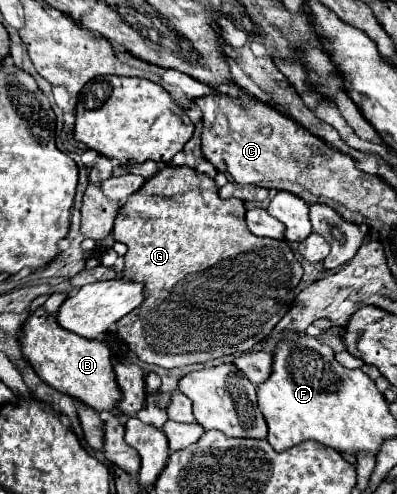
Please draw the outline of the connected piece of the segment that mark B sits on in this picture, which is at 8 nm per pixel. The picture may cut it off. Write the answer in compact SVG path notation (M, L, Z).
M37 309L33 315L29 315L27 323L21 329L19 343L23 347L25 359L47 385L75 397L77 401L93 407L95 411L109 411L115 417L123 417L123 413L117 411L117 403L121 401L121 389L117 387L111 353L105 343L85 339L67 329L61 329L55 317L47 315L45 309Z

